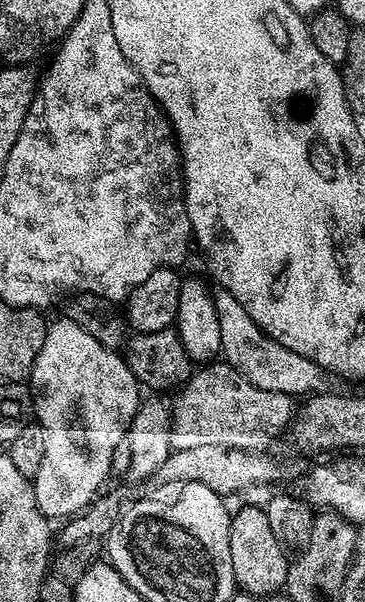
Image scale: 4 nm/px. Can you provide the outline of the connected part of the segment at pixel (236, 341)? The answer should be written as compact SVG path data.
M216 287L213 295L221 326L222 359L230 368L237 370L241 378L253 382L253 386L261 390L285 394L292 398L307 398L312 394L323 394L328 391L329 373L326 368L322 368L314 360L281 346L281 342L269 338L269 334L262 332L257 322L253 322L253 318L245 314L245 306L241 306L241 302L237 302L237 298L229 294L229 290Z

